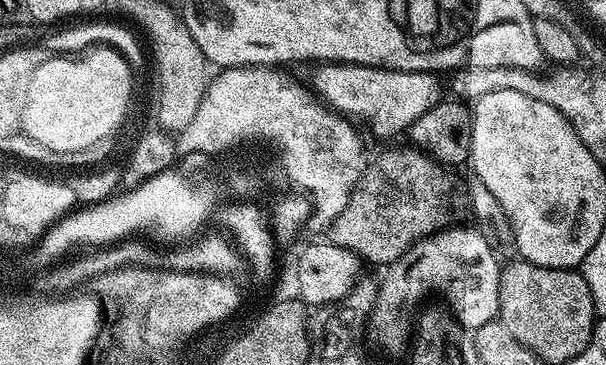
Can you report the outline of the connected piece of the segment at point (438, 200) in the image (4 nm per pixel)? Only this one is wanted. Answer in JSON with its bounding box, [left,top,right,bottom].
[325,146,455,265]

